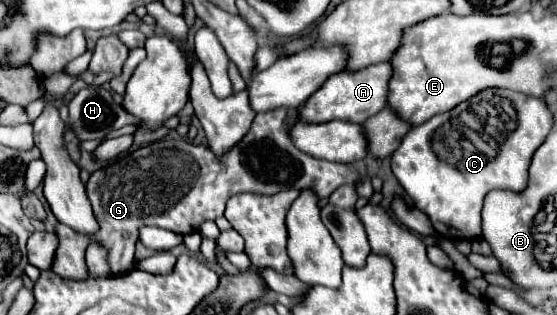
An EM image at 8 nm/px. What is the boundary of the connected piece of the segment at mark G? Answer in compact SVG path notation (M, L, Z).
M285 108L257 114L247 136L239 144L235 144L225 154L225 158L217 158L207 146L197 148L195 144L187 140L159 140L127 154L123 160L117 160L109 164L107 168L93 172L87 182L87 196L91 200L93 212L101 228L97 234L85 235L77 234L63 224L57 224L55 232L59 238L59 248L57 248L57 258L53 262L53 270L63 278L75 278L75 280L85 278L85 250L91 242L98 242L107 250L107 264L111 268L111 274L125 274L133 270L133 262L135 262L133 252L135 252L135 242L139 238L141 226L157 226L157 228L165 228L165 230L185 236L185 234L197 232L203 222L221 218L225 212L227 200L235 194L251 192L251 194L269 196L281 190L299 190L299 192L313 190L319 198L329 198L329 194L333 194L337 186L357 184L361 180L353 164L333 164L333 162L317 160L317 158L311 158L309 154L299 152L287 138L287 130L283 126L285 116L287 116Z

